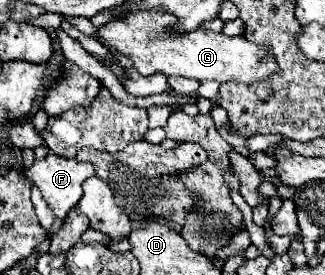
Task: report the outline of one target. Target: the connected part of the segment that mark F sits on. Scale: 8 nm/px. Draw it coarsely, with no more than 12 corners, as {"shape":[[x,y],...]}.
{"shape":[[46,155],[22,171],[56,217],[80,201],[92,163]]}

